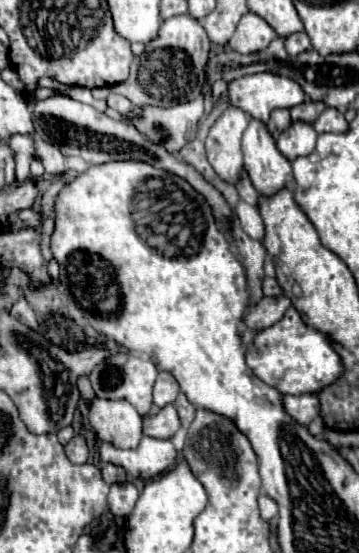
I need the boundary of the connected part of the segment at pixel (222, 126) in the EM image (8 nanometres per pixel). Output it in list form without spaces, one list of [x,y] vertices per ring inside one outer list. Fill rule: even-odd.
[[[228,106],[206,138],[206,156],[216,174],[226,182],[236,182],[242,170],[240,140],[248,126],[248,114],[236,106]]]

